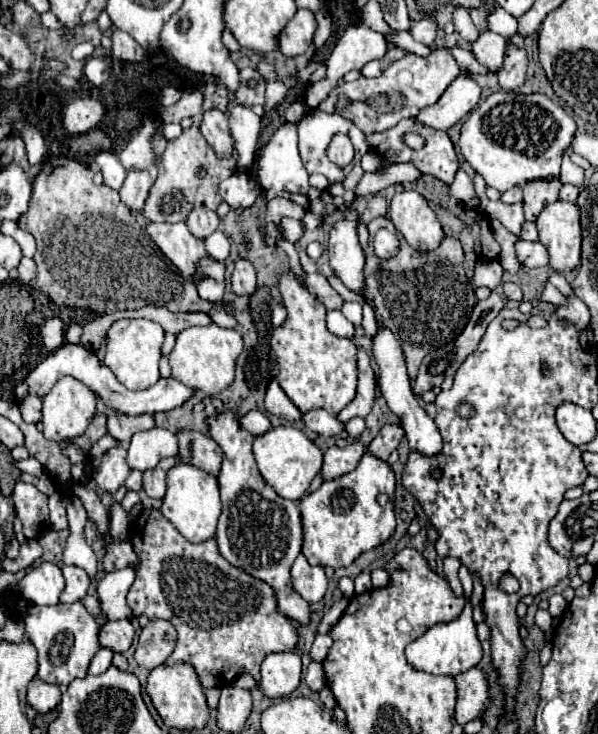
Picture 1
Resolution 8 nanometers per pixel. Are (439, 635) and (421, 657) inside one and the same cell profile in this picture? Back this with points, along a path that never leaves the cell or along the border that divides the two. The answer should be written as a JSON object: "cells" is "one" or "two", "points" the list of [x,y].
{"cells":"one","points":[[431,639]]}

